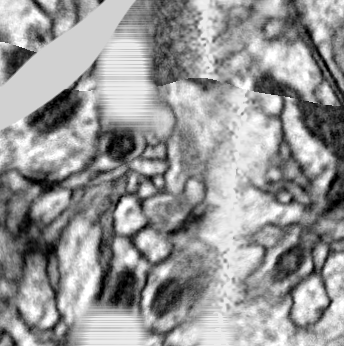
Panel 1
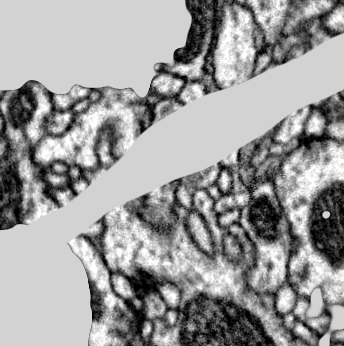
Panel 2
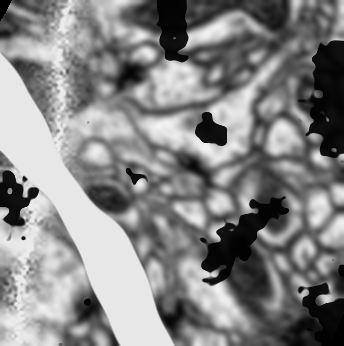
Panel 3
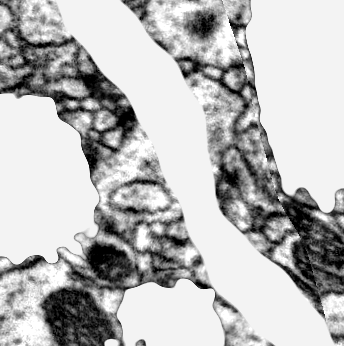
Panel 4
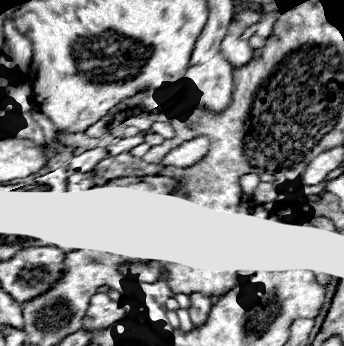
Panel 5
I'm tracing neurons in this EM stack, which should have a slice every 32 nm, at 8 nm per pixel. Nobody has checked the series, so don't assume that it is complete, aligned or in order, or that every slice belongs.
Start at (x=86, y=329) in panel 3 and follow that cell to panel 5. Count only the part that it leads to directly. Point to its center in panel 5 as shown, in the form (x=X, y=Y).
(x=22, y=50)

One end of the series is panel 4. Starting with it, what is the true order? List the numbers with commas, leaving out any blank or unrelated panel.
4, 5, 2, 1, 3

